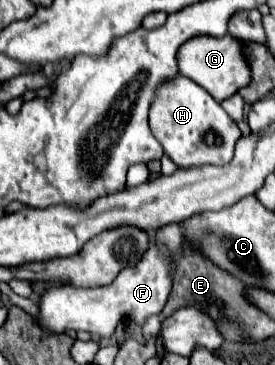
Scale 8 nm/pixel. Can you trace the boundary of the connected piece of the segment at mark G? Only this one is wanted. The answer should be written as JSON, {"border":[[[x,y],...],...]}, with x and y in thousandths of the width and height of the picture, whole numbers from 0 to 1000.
{"border":[[[720,99],[684,110],[655,126],[655,142],[640,148],[655,203],[705,219],[720,236],[735,236],[785,279],[807,279],[858,258],[873,241],[887,241],[909,225],[909,186],[887,159],[880,115],[815,99],[815,104],[764,104],[764,99]]]}

